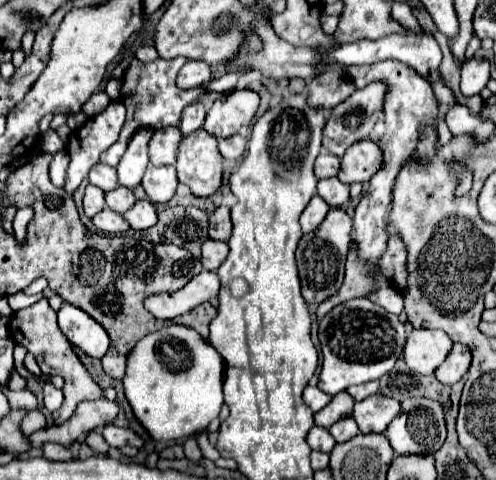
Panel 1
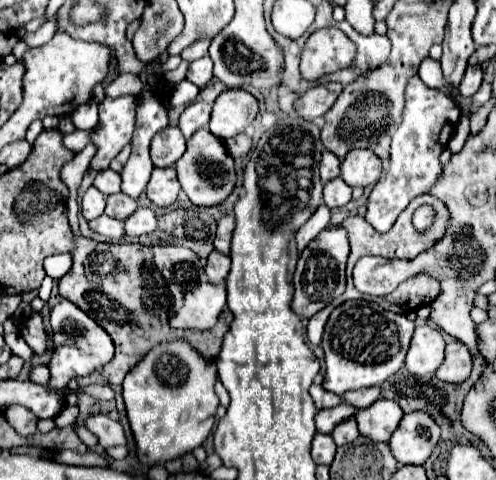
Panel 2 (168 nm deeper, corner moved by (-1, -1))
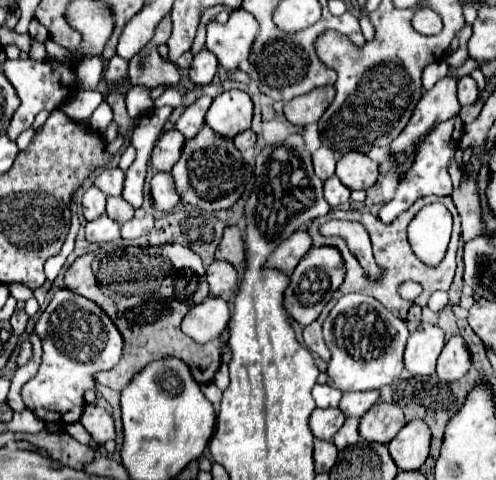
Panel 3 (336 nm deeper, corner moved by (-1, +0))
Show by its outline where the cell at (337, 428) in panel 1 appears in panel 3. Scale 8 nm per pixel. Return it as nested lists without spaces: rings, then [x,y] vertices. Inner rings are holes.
[[[350,417],[346,419],[346,423],[338,429],[338,433],[334,435],[334,445],[338,449],[344,449],[348,445],[354,445],[358,443],[358,419]]]

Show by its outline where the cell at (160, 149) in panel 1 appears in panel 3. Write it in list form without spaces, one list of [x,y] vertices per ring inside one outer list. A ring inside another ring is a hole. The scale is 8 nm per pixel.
[[[170,129],[160,135],[154,151],[152,151],[152,167],[156,171],[172,171],[172,167],[178,163],[184,147],[184,135],[176,129]]]

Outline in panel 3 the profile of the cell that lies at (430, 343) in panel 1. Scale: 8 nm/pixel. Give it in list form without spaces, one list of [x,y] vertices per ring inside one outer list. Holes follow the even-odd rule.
[[[420,323],[412,331],[404,351],[406,369],[412,375],[432,375],[442,347],[444,347],[442,329],[430,323]]]

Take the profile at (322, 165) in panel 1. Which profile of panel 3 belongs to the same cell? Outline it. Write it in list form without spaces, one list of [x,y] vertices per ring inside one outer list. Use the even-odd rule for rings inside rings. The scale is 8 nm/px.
[[[320,147],[314,155],[312,155],[312,161],[314,161],[314,173],[326,181],[328,177],[334,175],[334,169],[336,169],[336,155],[328,149],[328,147]]]

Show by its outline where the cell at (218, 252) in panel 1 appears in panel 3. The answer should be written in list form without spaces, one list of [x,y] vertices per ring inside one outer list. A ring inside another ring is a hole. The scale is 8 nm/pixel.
[[[214,261],[208,265],[208,273],[206,273],[208,285],[210,285],[210,295],[220,297],[228,291],[234,291],[238,285],[238,271],[234,265],[230,265],[228,261]]]

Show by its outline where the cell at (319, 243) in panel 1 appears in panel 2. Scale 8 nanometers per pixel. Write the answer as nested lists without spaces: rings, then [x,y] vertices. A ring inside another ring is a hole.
[[[340,226],[326,228],[302,250],[294,272],[294,298],[292,298],[292,310],[298,316],[310,318],[316,312],[320,312],[326,304],[330,304],[334,298],[342,296],[346,288],[346,274],[344,274],[346,258],[348,258],[348,236],[346,230]]]

